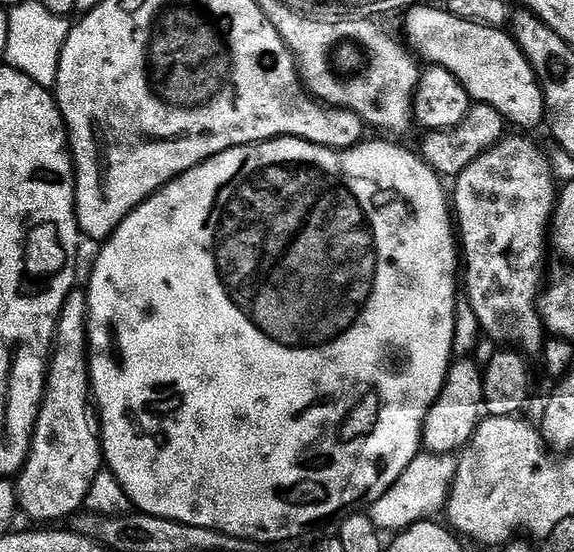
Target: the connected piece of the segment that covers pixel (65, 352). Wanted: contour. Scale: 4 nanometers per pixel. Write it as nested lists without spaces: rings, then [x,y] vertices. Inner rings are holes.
[[[73,304],[66,305],[54,339],[56,353],[50,371],[48,369],[47,388],[32,431],[31,453],[16,481],[19,508],[24,515],[38,521],[62,519],[83,508],[97,480],[96,475],[104,467],[104,447],[88,417],[88,401],[92,393],[89,365],[72,365],[84,355],[82,344],[88,341],[83,308],[81,311]],[[81,431],[88,432],[88,441],[58,441],[60,433],[78,439]]]

